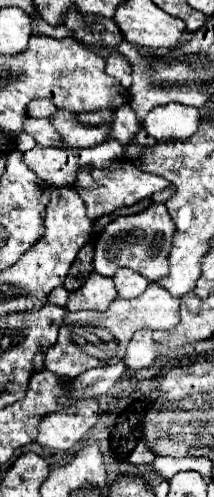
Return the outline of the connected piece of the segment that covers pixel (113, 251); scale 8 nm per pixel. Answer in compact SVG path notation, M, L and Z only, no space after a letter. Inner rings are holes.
M150 206L134 216L122 216L110 222L96 242L94 270L102 276L112 278L118 268L130 268L140 272L148 282L158 282L168 276L168 250L172 248L174 224L168 218L164 206ZM168 234L168 236L160 236Z

